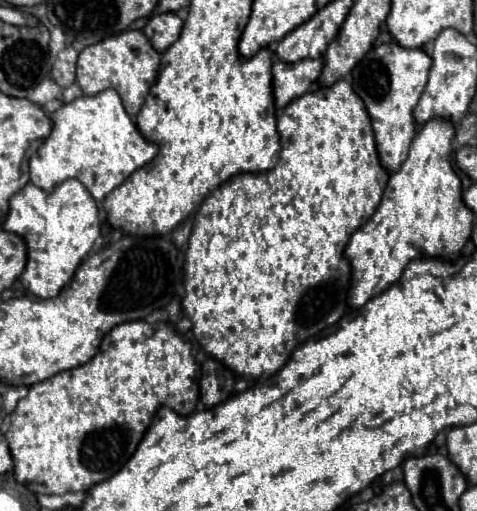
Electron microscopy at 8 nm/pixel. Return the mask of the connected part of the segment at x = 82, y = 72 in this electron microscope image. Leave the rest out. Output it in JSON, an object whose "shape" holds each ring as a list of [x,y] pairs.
{"shape":[[[126,30],[118,36],[110,36],[98,44],[92,44],[80,52],[76,64],[76,82],[86,96],[94,96],[106,88],[118,90],[128,116],[136,118],[150,86],[158,76],[158,66],[160,54],[152,48],[150,40],[138,30]]]}

